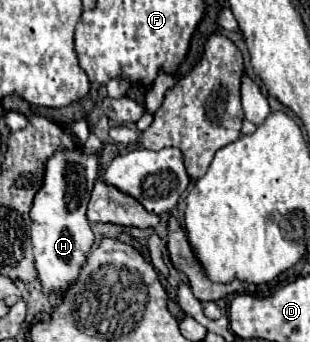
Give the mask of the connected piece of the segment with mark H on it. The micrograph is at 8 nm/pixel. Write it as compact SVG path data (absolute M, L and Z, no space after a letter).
M84 149L58 151L46 163L44 185L34 197L30 209L30 237L34 247L34 261L42 283L42 293L62 297L72 283L76 283L86 257L94 245L94 235L86 219L86 205L90 191L98 179L98 157L86 155Z

